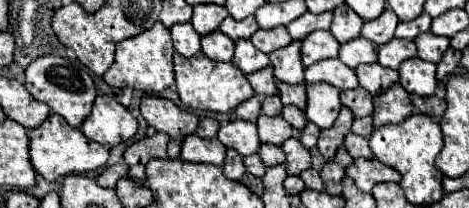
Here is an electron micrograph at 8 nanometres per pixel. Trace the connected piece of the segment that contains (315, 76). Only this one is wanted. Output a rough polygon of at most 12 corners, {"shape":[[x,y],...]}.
{"shape":[[340,59],[306,67],[308,83],[324,81],[340,91],[358,87],[356,73]]}

